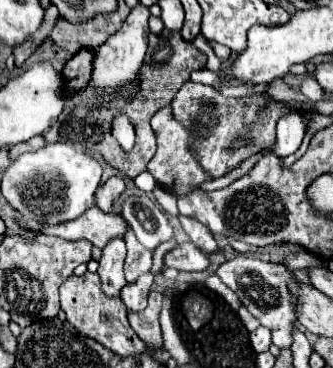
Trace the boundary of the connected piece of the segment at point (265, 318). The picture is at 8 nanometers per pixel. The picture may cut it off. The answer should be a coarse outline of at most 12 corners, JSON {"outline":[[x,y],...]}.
{"outline":[[233,258],[217,276],[289,348],[295,274],[285,264]]}

